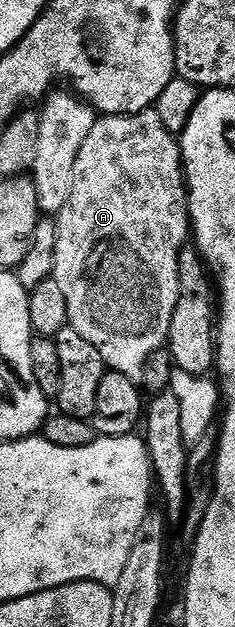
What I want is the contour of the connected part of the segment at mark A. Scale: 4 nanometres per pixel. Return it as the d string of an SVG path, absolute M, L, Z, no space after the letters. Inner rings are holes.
M148 109L136 115L103 115L96 118L93 129L89 129L89 137L85 137L85 145L81 145L81 153L77 153L77 165L73 165L73 193L65 209L57 216L57 249L55 250L54 279L65 293L67 321L89 345L101 353L103 362L117 373L125 373L129 378L142 380L145 361L149 361L149 353L162 351L167 346L169 337L169 321L173 321L173 309L177 309L179 296L179 254L188 246L191 230L191 215L187 211L187 181L183 173L183 155L179 151L179 141L161 121L155 109Z

